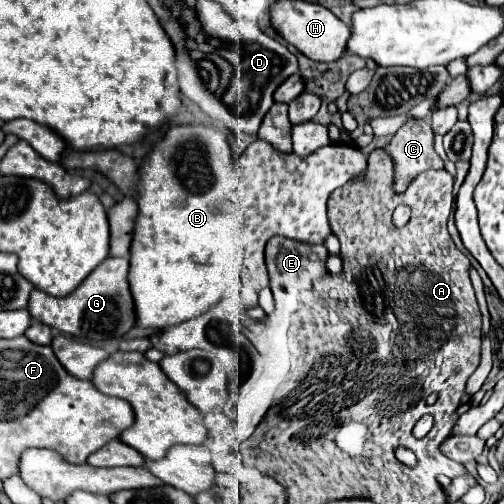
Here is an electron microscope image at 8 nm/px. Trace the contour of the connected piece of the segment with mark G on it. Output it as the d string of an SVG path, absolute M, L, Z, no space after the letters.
M110 256L102 264L98 264L98 268L80 284L80 288L66 298L54 298L34 288L28 312L42 324L78 338L106 340L124 336L134 326L134 302L128 290L128 268L130 262L126 258Z

